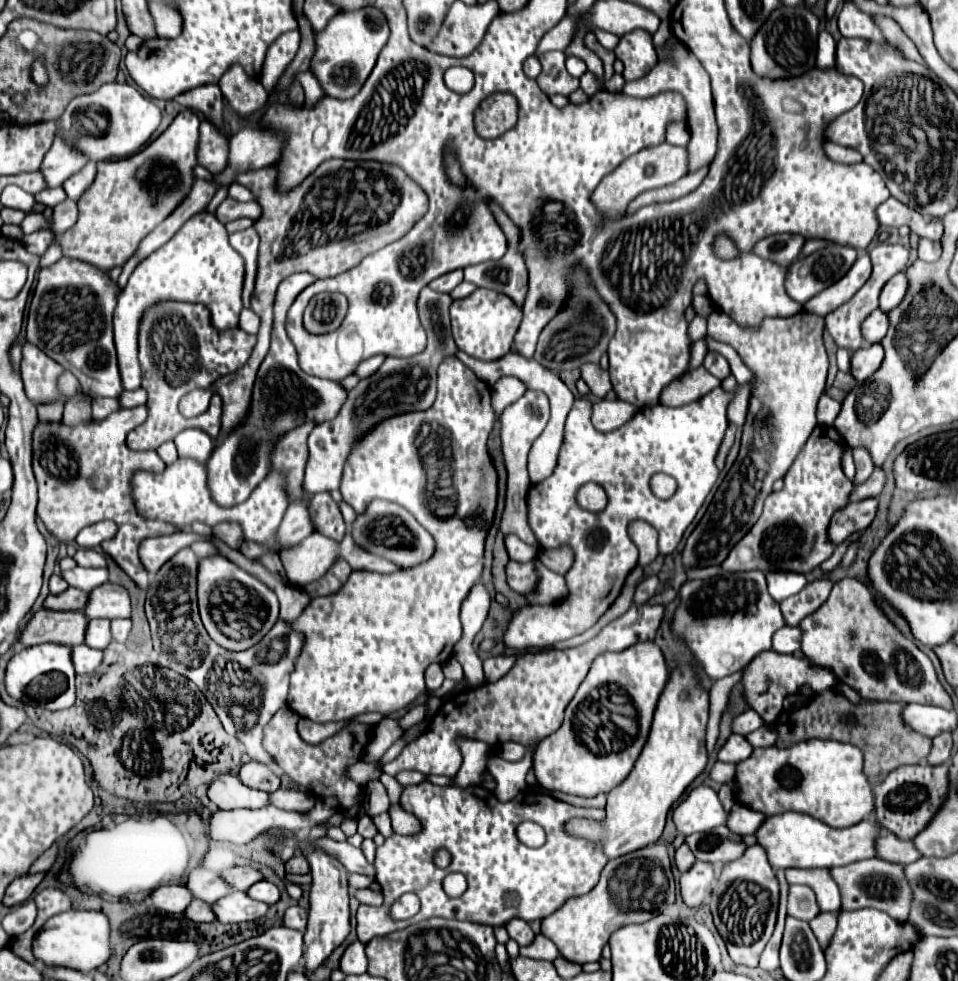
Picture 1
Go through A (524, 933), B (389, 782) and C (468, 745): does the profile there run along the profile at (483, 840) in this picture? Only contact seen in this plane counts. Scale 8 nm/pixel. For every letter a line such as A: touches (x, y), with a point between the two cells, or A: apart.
A: touches (517, 917)
B: touches (400, 795)
C: touches (466, 787)

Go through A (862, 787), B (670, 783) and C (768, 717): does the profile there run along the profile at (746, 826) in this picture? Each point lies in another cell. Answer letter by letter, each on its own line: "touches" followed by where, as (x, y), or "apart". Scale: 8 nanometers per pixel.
A: touches (751, 809)
B: apart
C: apart

